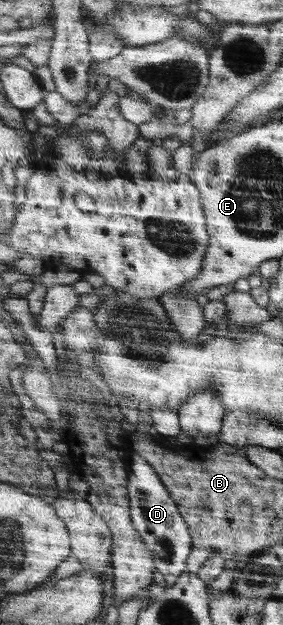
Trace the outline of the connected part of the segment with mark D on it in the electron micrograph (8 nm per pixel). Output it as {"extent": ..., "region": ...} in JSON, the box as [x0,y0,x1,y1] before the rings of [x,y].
{"extent":[130,453,194,586],"region":[[[135,453],[131,456],[130,496],[134,524],[146,539],[147,546],[154,551],[158,571],[164,575],[169,586],[174,586],[186,573],[188,562],[194,553],[194,536],[190,524],[184,518],[179,504],[163,483],[162,476],[155,471],[154,464]]]}

